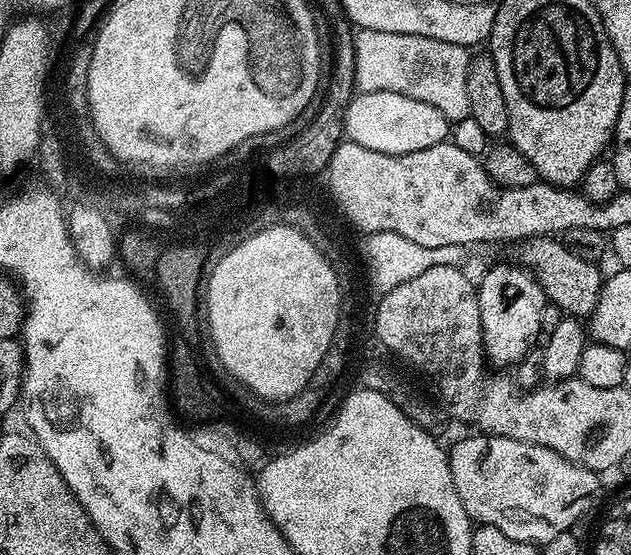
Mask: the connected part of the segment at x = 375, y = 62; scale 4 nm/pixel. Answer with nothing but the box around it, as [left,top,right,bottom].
[355,29,472,124]

